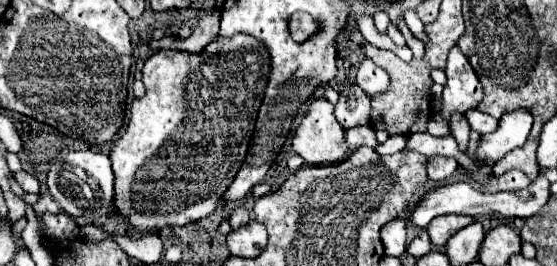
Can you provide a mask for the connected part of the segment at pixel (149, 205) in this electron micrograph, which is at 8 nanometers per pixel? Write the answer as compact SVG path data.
M238 33L232 37L216 37L198 55L160 49L146 59L142 73L146 95L134 99L126 133L110 147L114 207L118 207L124 223L136 231L194 223L218 207L222 193L228 189L246 157L256 113L268 83L270 55L266 55L266 47L262 47L258 39Z

